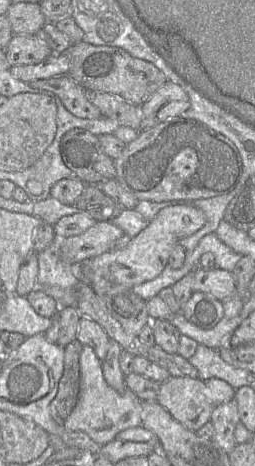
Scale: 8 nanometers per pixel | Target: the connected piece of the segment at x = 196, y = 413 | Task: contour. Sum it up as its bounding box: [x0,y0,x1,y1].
[157,377,214,431]

